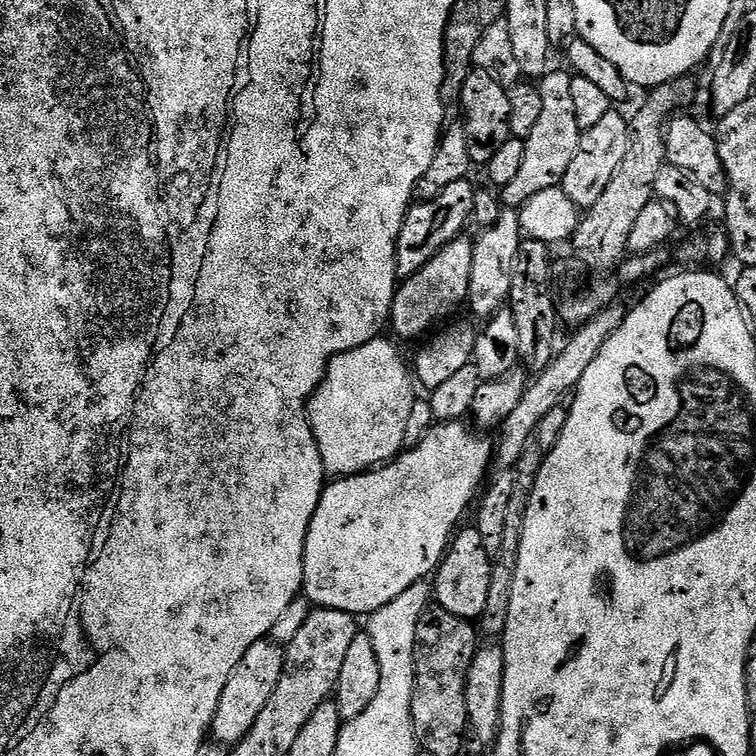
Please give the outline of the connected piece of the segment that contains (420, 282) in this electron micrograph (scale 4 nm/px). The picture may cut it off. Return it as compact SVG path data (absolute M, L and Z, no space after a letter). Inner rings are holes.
M464 239L452 240L442 250L438 250L438 254L434 254L434 258L430 258L430 262L426 262L426 266L418 270L418 274L405 276L399 281L396 297L392 303L390 328L393 328L402 339L416 340L424 335L427 337L433 329L452 318L447 316L452 316L459 308L465 307L470 290L473 241Z

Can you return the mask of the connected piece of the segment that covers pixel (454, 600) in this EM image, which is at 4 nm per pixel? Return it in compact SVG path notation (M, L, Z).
M475 526L461 527L434 573L435 603L450 610L450 614L458 614L458 618L479 621L486 610L492 566L493 557L486 550L486 542L482 542L482 534L478 534Z

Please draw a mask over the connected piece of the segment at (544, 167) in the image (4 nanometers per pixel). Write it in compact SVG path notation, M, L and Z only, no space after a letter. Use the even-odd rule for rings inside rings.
M549 70L539 77L542 114L538 117L534 130L530 130L527 140L524 141L526 158L522 158L522 167L518 170L518 175L502 190L503 203L509 209L519 209L521 204L534 198L534 194L538 194L541 190L561 187L570 161L574 159L574 154L578 154L582 129L578 126L578 117L575 116L574 105L572 105L570 82L573 73L568 70L563 71Z

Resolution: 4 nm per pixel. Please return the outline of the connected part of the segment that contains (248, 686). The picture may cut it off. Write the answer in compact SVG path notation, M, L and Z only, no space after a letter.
M271 638L254 642L254 646L246 650L242 662L234 666L234 674L230 674L230 682L226 682L222 698L218 698L218 710L214 714L214 722L210 729L211 739L215 743L235 746L242 738L246 738L246 734L250 734L254 722L258 722L258 714L266 710L270 694L274 694L274 686L278 686L282 678L285 659L285 649Z

